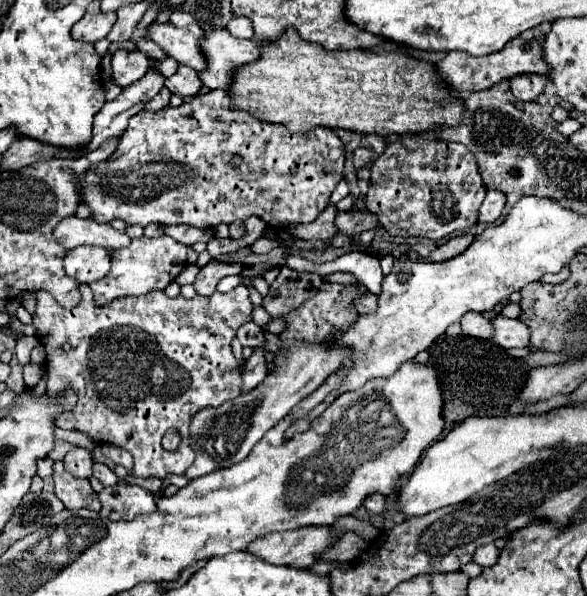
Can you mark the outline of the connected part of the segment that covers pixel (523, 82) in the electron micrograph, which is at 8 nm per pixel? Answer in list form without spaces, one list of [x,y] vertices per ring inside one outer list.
[[[524,74],[524,76],[516,76],[510,80],[512,86],[512,94],[524,102],[534,102],[538,100],[538,96],[544,92],[548,78],[540,76],[540,74]]]

